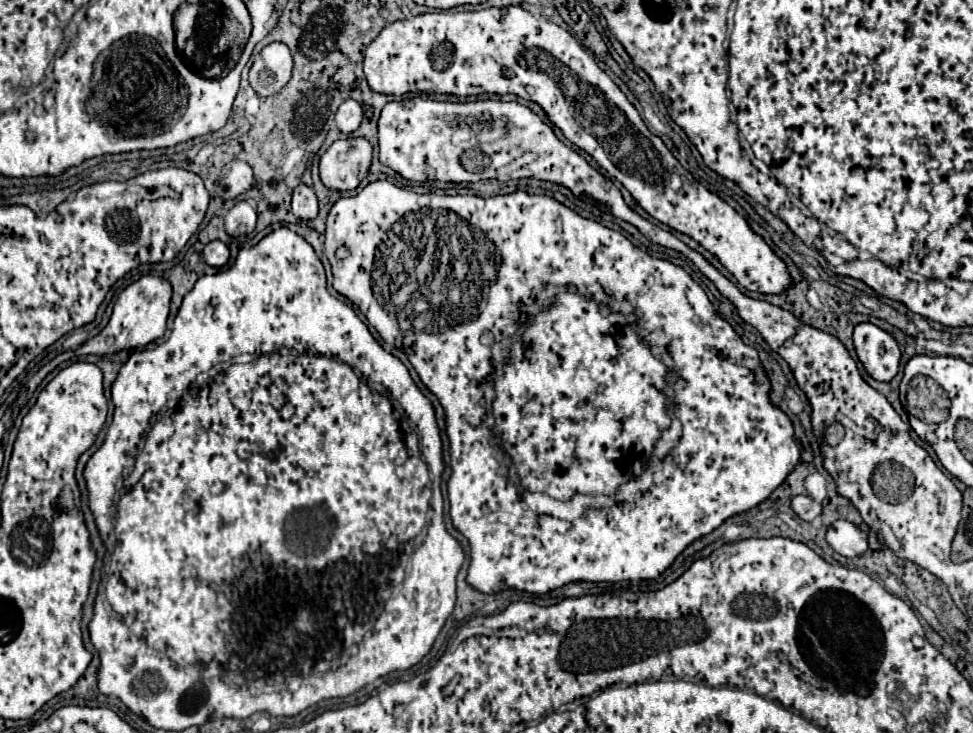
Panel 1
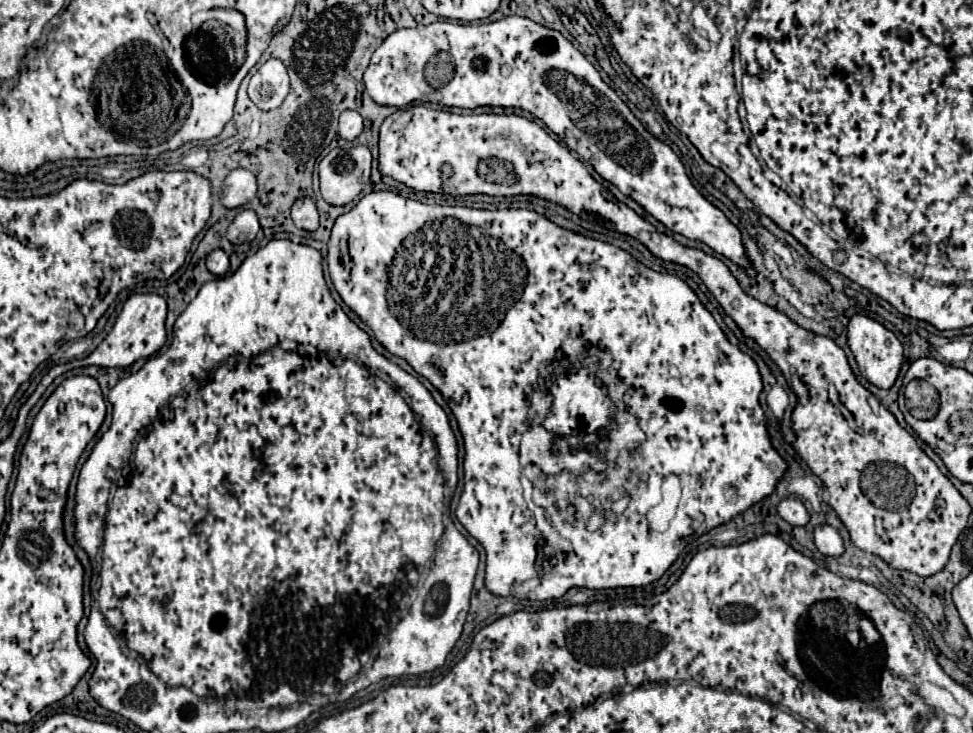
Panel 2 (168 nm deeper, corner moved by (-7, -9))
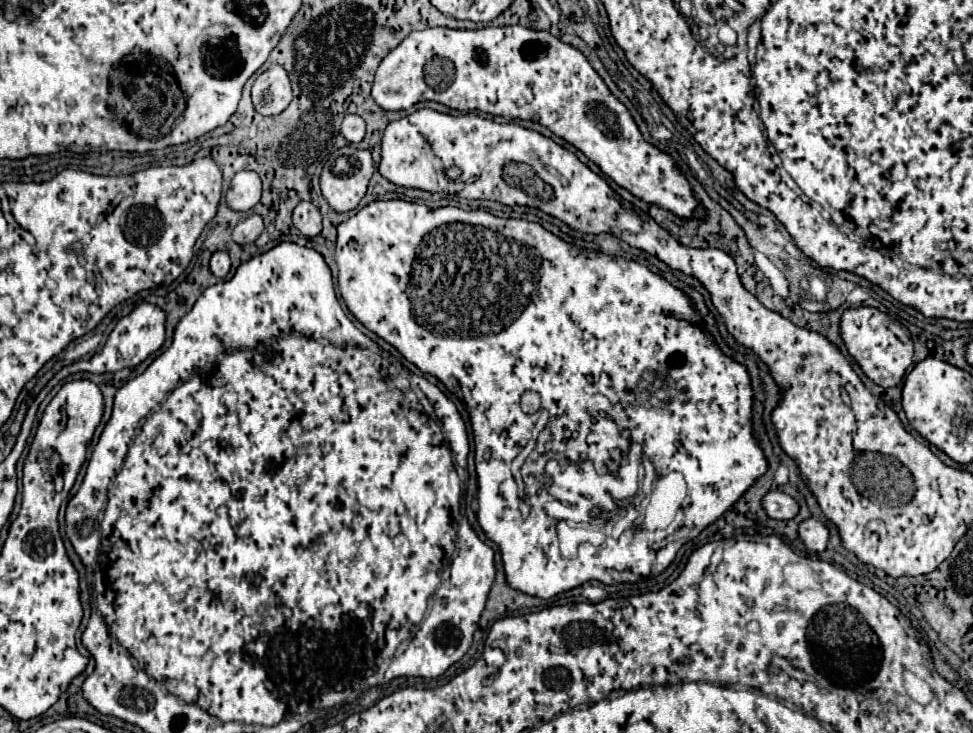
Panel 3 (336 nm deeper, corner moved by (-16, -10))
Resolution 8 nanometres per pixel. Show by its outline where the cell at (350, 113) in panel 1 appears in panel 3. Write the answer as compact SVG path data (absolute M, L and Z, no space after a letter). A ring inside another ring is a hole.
M348 114L344 120L342 120L342 136L350 142L350 144L358 144L362 138L364 138L364 132L366 132L366 124L364 124L364 118L362 116L356 116L356 114Z

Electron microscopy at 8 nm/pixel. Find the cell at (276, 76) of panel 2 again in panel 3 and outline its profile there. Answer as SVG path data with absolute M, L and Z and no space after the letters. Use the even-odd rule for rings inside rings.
M272 66L262 72L252 84L252 104L262 116L276 116L292 100L292 88L288 74L282 66Z

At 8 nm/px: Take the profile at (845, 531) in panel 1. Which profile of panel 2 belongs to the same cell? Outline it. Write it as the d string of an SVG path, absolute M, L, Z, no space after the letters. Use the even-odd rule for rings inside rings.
M821 525L815 529L815 545L827 557L841 557L845 553L843 537L829 525Z

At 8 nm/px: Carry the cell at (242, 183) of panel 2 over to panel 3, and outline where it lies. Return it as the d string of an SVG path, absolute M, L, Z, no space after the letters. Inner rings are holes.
M244 170L232 178L230 190L226 192L226 202L232 210L246 212L260 202L260 192L262 192L260 176L252 170Z

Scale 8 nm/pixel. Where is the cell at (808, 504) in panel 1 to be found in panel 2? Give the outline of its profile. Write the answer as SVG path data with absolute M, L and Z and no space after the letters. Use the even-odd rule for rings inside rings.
M785 499L785 501L781 501L777 511L791 525L803 527L803 525L809 523L809 511L805 509L805 505L799 499Z

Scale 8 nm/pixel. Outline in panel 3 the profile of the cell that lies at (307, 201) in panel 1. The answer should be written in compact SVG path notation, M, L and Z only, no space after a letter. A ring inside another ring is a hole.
M300 202L294 208L292 214L292 224L308 238L314 238L320 234L322 230L322 216L318 212L318 208L312 202Z

